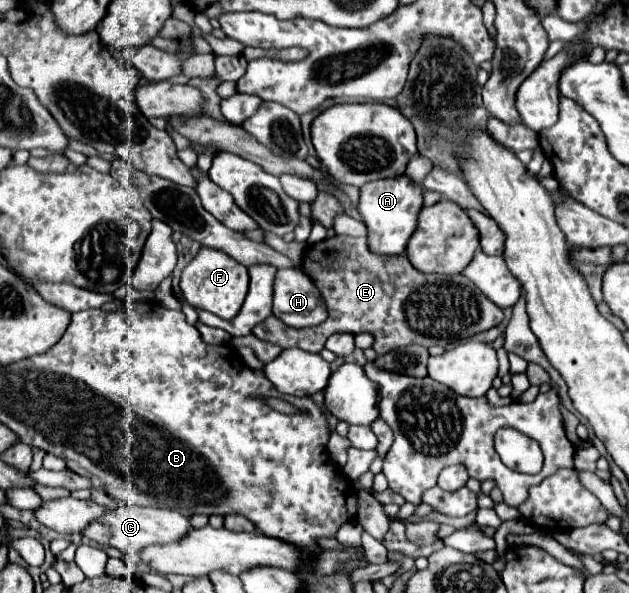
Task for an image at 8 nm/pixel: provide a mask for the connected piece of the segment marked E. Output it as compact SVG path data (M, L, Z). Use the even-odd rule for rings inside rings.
M335 235L331 239L315 243L315 245L307 247L307 253L303 259L303 269L307 269L307 273L315 281L317 289L321 291L321 295L329 307L329 319L319 327L291 329L291 327L283 325L283 321L279 321L275 315L271 315L253 329L253 335L259 337L261 341L279 345L283 349L299 347L309 353L321 353L327 337L333 333L371 333L375 339L373 349L377 351L377 355L383 355L383 353L389 353L391 349L411 345L411 343L419 343L425 347L433 347L433 345L451 347L465 339L471 339L473 335L477 335L481 331L487 331L487 329L499 325L505 319L503 311L493 301L487 301L487 297L483 297L479 293L479 289L475 289L475 285L471 285L471 281L467 281L467 277L463 277L461 273L459 275L419 273L411 265L411 261L405 253L401 253L401 255L371 253L369 245L367 245L367 237Z

